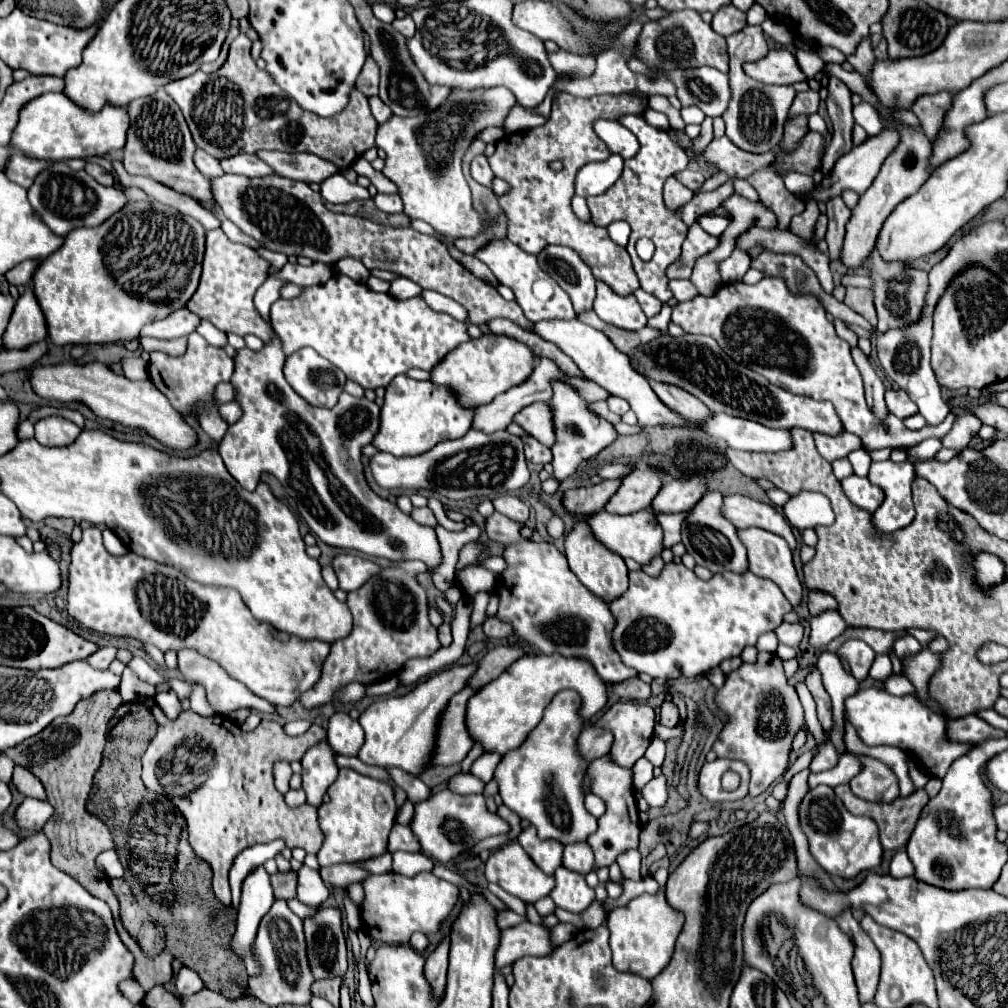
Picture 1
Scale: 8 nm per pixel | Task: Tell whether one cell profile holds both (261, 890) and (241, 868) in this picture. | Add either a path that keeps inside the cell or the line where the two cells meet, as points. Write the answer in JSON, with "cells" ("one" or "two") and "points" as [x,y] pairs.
{"cells":"two","points":[[238,909],[241,901],[241,892],[244,879],[247,876],[249,876],[251,872],[254,872],[257,868],[259,868],[259,866],[263,865]]}

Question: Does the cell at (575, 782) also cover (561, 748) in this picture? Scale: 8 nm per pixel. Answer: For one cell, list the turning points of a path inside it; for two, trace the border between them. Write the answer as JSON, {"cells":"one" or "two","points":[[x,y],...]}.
{"cells":"one","points":[[574,782]]}

